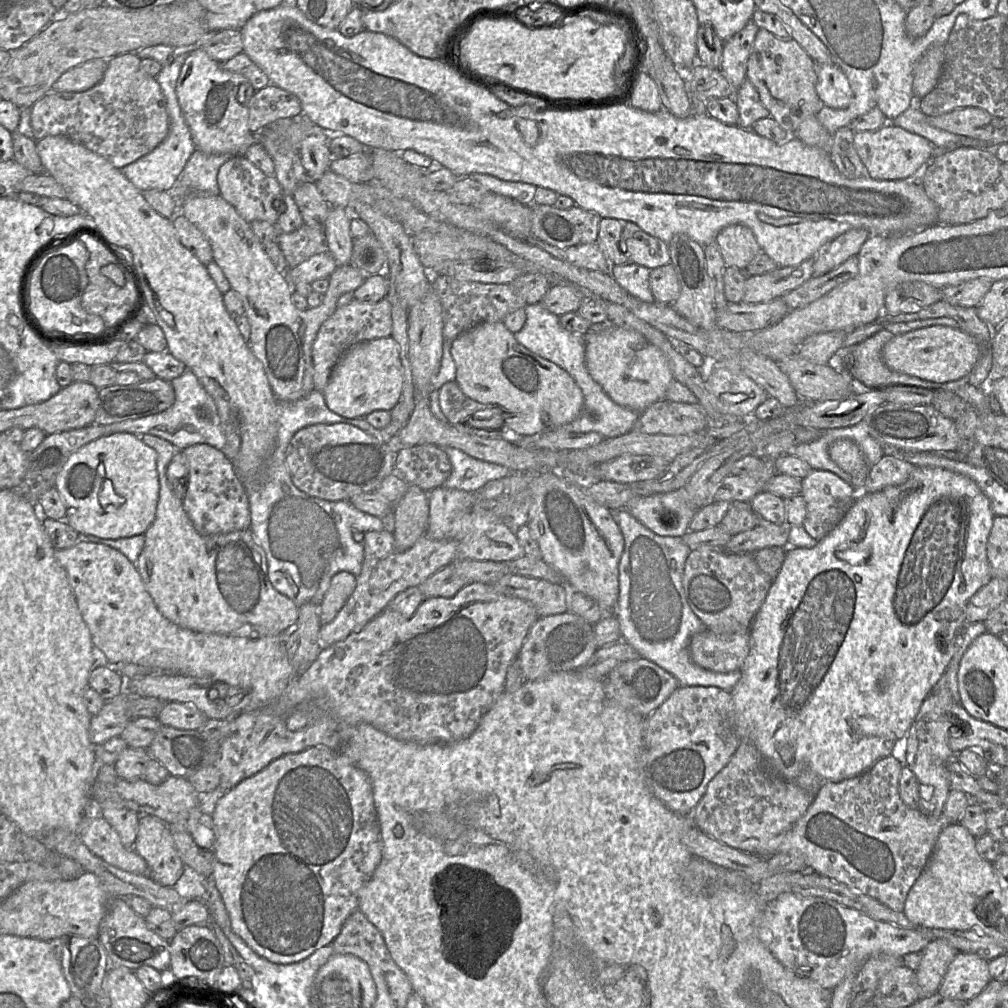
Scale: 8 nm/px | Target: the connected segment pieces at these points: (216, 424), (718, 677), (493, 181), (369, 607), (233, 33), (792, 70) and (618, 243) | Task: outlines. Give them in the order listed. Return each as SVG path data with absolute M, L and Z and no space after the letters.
M186 369L171 383L175 391L175 402L171 407L146 417L104 425L105 433L111 435L126 432L137 436L151 434L169 441L181 451L189 446L202 443L222 450L226 445L226 437L221 428L216 404L197 376L190 369Z
M626 509L612 512L624 537L624 549L618 565L619 595L613 614L619 623L621 641L631 645L642 658L654 662L671 674L680 686L717 687L729 692L741 677L739 670L728 673L713 672L696 665L690 656L689 645L692 636L706 629L690 608L683 589L684 566L691 549L681 537L655 534Z
M473 173L470 176L465 177L470 177L478 181L486 187L489 192L512 198L524 205L531 205L534 203L534 196L537 189L535 185L524 182L505 181L481 173Z
M386 530L369 531L364 534L364 560L361 572L356 576L356 586L344 603L341 610L330 623L321 625L319 640L323 646L332 645L348 637L351 633L360 631L371 619L382 613L390 601L399 593L411 586L418 586L439 569L451 564L456 559L458 543L454 540L434 540L423 534L415 544L405 551L398 551L394 545L392 532Z
M223 29L209 32L196 44L185 47L175 47L180 52L190 52L202 48L212 59L225 62L235 55L243 52L243 39L238 29Z
M758 29L747 61L746 79L759 93L764 107L778 125L793 135L799 124L824 107L815 85L816 63L793 39L781 40L766 29Z
M603 218L600 221L597 242L612 266L630 262L629 256L624 252L622 246L624 223L627 222L611 218Z

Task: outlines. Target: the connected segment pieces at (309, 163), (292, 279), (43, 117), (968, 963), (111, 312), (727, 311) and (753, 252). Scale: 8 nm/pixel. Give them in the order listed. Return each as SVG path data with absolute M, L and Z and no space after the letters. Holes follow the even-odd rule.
M326 131L308 136L301 142L301 161L312 181L318 180L329 170L333 159L329 150L329 140L329 132Z
M324 250L315 254L301 264L289 268L287 279L291 284L308 283L320 278L329 278L337 268L337 263L333 256Z
M136 53L110 58L103 78L81 92L49 91L31 107L30 123L35 140L63 136L122 169L152 152L168 135L166 98L156 78L144 72Z
M958 952L937 993L949 999L969 1001L991 982L988 961L977 954Z
M85 234L81 236L80 240L86 247L89 254L85 265L88 284L81 298L81 305L87 313L100 316L106 327L114 325L115 329L139 306L140 292L137 282L133 275L125 269L119 258L96 239ZM108 264L117 264L122 270L125 281L123 286L117 286L111 279L101 274L101 268Z
M781 298L759 304L728 302L724 309L716 310L716 324L717 327L732 332L753 333L776 324L790 311L791 309Z
M732 224L723 228L717 234L715 243L726 266L742 271L762 251L753 231L742 224Z

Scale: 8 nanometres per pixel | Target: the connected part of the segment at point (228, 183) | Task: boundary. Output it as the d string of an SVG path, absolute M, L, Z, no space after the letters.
M237 155L221 165L217 181L222 198L248 223L259 220L277 224L279 215L284 211L284 194L275 176L264 174L246 157Z

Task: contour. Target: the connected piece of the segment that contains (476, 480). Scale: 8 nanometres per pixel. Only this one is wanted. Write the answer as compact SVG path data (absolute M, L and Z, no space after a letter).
M456 448L442 449L452 466L451 474L442 487L475 492L488 482L504 478L511 472L507 467L478 460Z

